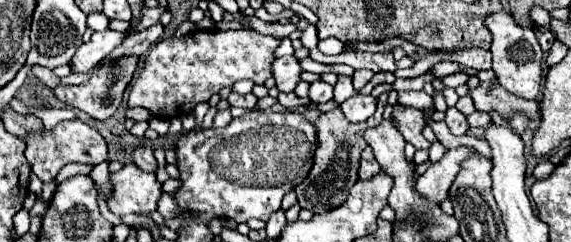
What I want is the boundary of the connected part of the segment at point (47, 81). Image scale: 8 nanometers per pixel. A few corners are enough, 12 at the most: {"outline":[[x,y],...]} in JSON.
{"outline":[[33,66],[33,72],[45,86],[55,88],[67,84],[49,68]]}

